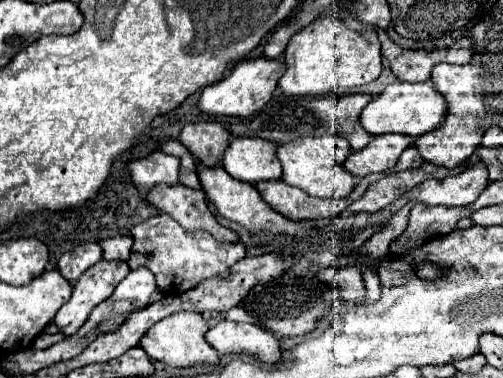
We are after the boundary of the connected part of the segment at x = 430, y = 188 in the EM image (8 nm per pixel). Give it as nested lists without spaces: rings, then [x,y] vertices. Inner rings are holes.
[[[479,160],[475,164],[469,164],[457,176],[449,176],[445,180],[425,180],[423,184],[401,196],[397,206],[403,206],[409,200],[417,200],[429,206],[469,206],[479,198],[487,184],[487,166]]]

